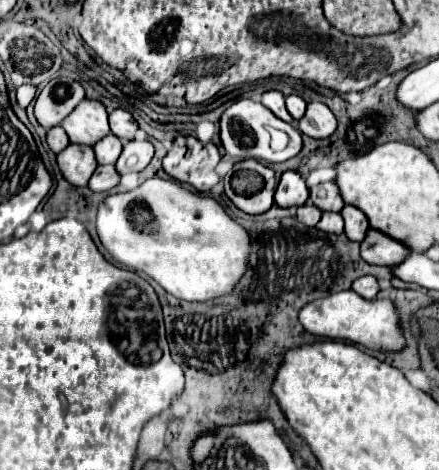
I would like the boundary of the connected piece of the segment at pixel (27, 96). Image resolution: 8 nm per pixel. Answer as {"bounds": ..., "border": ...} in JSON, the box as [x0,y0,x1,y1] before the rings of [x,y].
{"bounds":[16,84,36,109],"border":[[[25,84],[16,89],[17,102],[24,109],[34,100],[35,96],[36,87],[31,84]]]}

